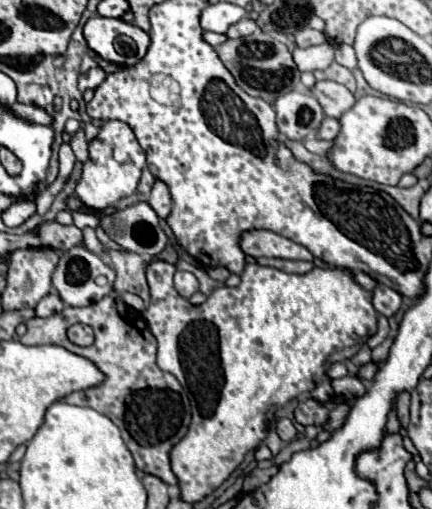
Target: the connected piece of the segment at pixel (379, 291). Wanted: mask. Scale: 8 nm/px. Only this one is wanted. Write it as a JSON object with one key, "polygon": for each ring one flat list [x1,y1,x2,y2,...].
{"polygon":[[377,283,375,289,371,291,371,295,373,295,371,303,373,303,375,311,379,311,385,317,395,315,401,307,401,295,383,283]]}

